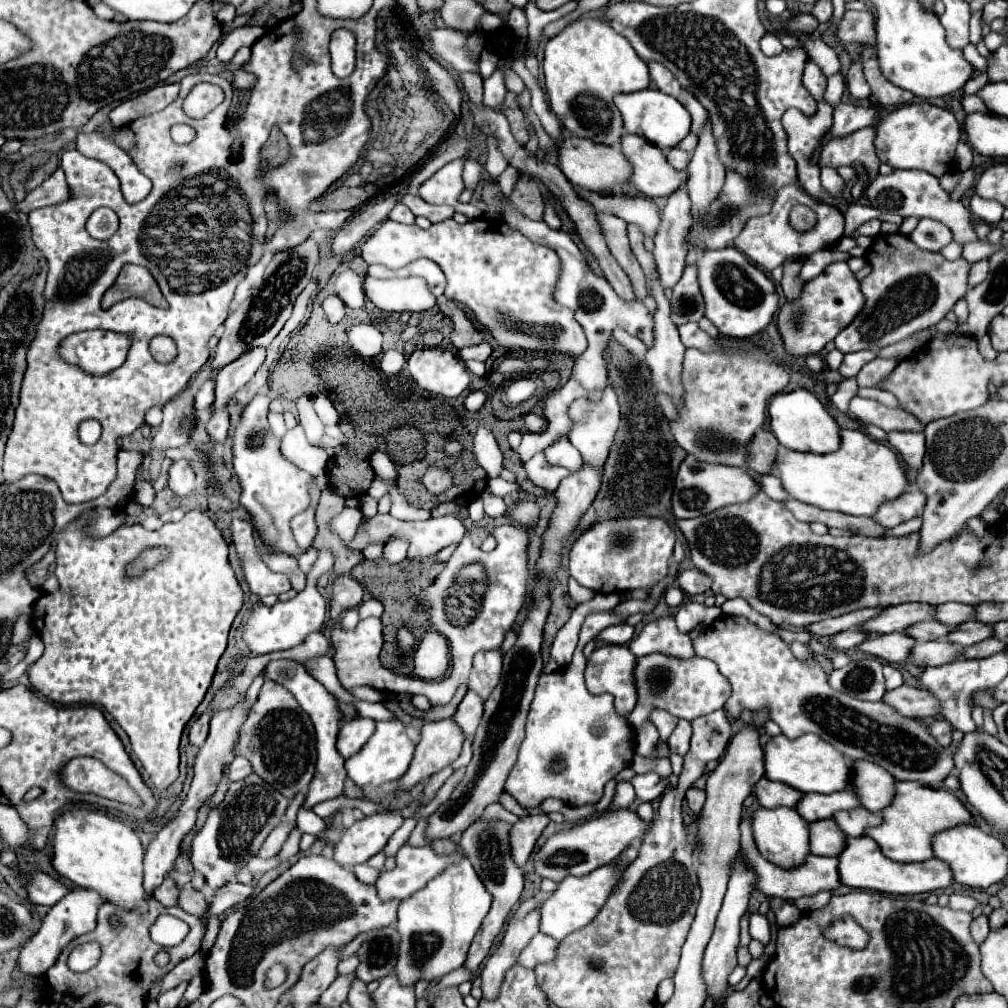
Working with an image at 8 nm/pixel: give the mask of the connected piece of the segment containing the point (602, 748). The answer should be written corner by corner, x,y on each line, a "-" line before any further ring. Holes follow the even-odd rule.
613,609
588,615
580,629
578,648
572,662
562,670
540,676
528,712
530,720
534,718
534,724
526,724
526,738
520,746
518,762
504,786
520,806
534,808
550,796
568,802
570,808
596,804
602,798
604,784
620,770
630,766
634,756
634,734
628,726
628,720
616,716
616,710
612,708
612,696
592,696
584,686
586,658
582,650
592,638
614,622
615,625
623,623
624,618
617,616
-
556,756
560,756
566,764
564,772
560,774
550,772
550,764

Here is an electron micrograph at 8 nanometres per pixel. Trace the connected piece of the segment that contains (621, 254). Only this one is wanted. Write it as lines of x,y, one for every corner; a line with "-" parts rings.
598,214
598,222
606,234
606,242
608,242
612,256
616,258
616,262
622,266
622,270
628,274
628,278
632,282
632,290
634,290
636,300
644,300
648,296
646,276
630,250
626,222
620,220
618,216
604,216
604,214

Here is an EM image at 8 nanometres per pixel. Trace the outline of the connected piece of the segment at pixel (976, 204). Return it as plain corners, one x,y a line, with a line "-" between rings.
974,194
970,200
970,209
974,212
976,218
988,222
988,224
996,224
1002,220
1002,204
994,202
994,200
986,200
980,198
978,194

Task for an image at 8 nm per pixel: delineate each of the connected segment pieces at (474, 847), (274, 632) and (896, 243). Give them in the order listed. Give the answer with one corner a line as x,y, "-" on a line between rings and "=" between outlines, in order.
476,820
472,826
468,826
464,832
462,832
462,838
460,838
460,848
464,850
464,856
472,862
476,874
480,876
480,880
484,882
484,886
488,888
488,892
494,896
494,902
492,902
492,908
488,912
488,916
484,918
480,930
476,932
474,936
474,942
470,946
470,952
468,952
468,960
466,960
466,968
470,968
472,972
476,972
482,964
482,960
486,958
486,954
490,952
492,944
494,944
494,938
498,936
498,932
502,930
502,926
506,924
510,912
512,912
512,906
520,900
520,892
522,892
522,886
524,886
524,880
522,880
522,868
512,860
512,848
510,848
510,828
512,824
508,822
502,822
502,820
=
320,550
314,570
308,576
308,584
296,598
288,602
276,602
274,606
266,606
262,602
254,604
248,616
248,622
244,626
244,642
252,654
270,654
276,650
288,650
300,644
300,640
304,640
304,636
308,636
310,632
318,632
322,628
324,618
326,618
326,600
316,590
316,582
324,572
332,568
332,564
334,564
334,556
328,550
=
898,232
878,234
866,258
872,266
872,272
860,282
866,302
852,324
836,336
836,348
842,354
856,350
880,352
884,346
936,326
968,290
970,264
964,258
950,262
942,254
924,252

